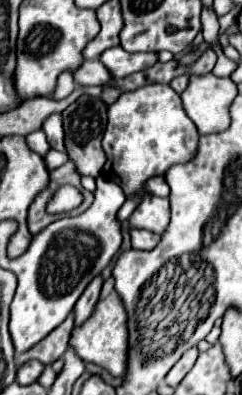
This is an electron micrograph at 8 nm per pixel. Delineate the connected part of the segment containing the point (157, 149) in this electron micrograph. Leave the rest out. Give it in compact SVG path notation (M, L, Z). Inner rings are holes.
M151 84L123 92L109 106L109 120L103 133L103 150L107 156L103 176L119 178L123 192L131 196L143 188L149 176L165 174L169 166L191 160L197 150L197 140L199 132L171 86Z

